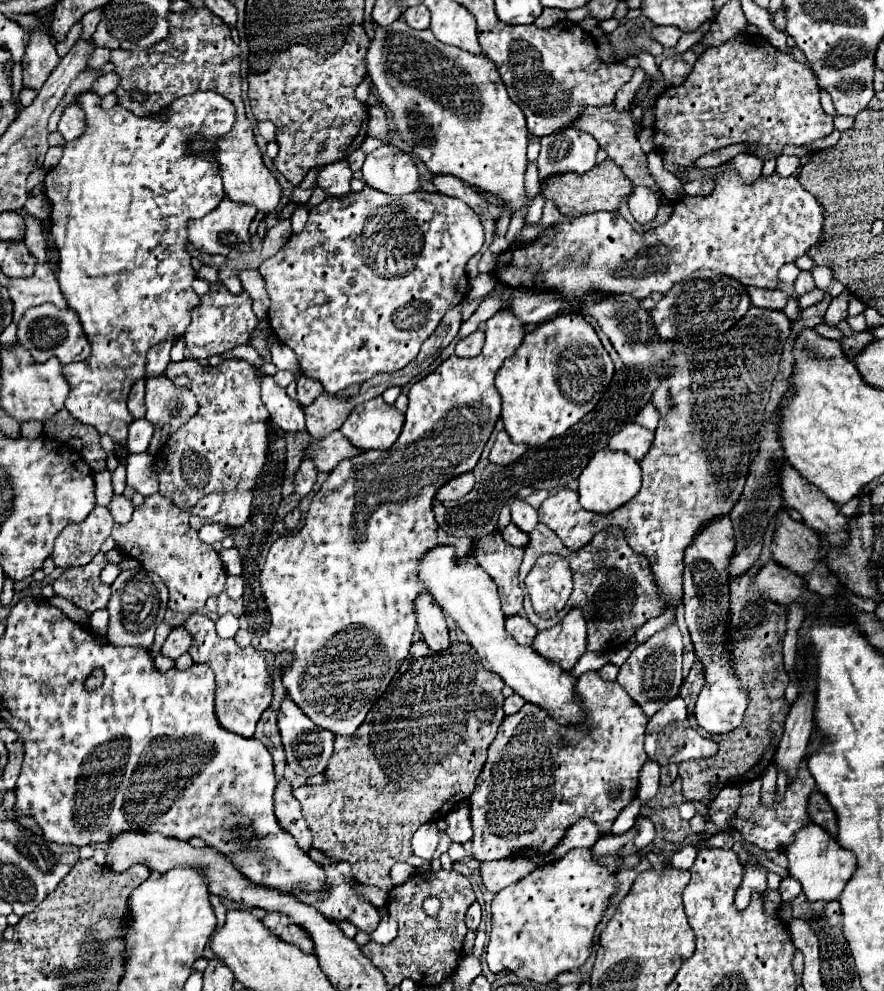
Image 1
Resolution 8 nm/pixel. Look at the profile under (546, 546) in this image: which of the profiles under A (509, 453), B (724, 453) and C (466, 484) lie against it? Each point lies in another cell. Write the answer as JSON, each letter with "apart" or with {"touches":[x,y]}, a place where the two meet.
{"A":"apart","B":{"touches":[627,544]},"C":"apart"}

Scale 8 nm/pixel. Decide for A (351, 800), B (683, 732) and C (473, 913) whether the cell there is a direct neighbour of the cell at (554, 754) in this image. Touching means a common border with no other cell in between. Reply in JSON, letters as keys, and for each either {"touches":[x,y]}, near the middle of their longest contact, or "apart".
{"A":{"touches":[486,757]},"B":{"touches":[644,740]},"C":"apart"}

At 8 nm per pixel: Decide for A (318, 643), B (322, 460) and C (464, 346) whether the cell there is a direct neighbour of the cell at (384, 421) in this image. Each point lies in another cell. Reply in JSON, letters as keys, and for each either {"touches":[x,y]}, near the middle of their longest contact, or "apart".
{"A":{"touches":[393,443]},"B":{"touches":[350,441]},"C":"apart"}

